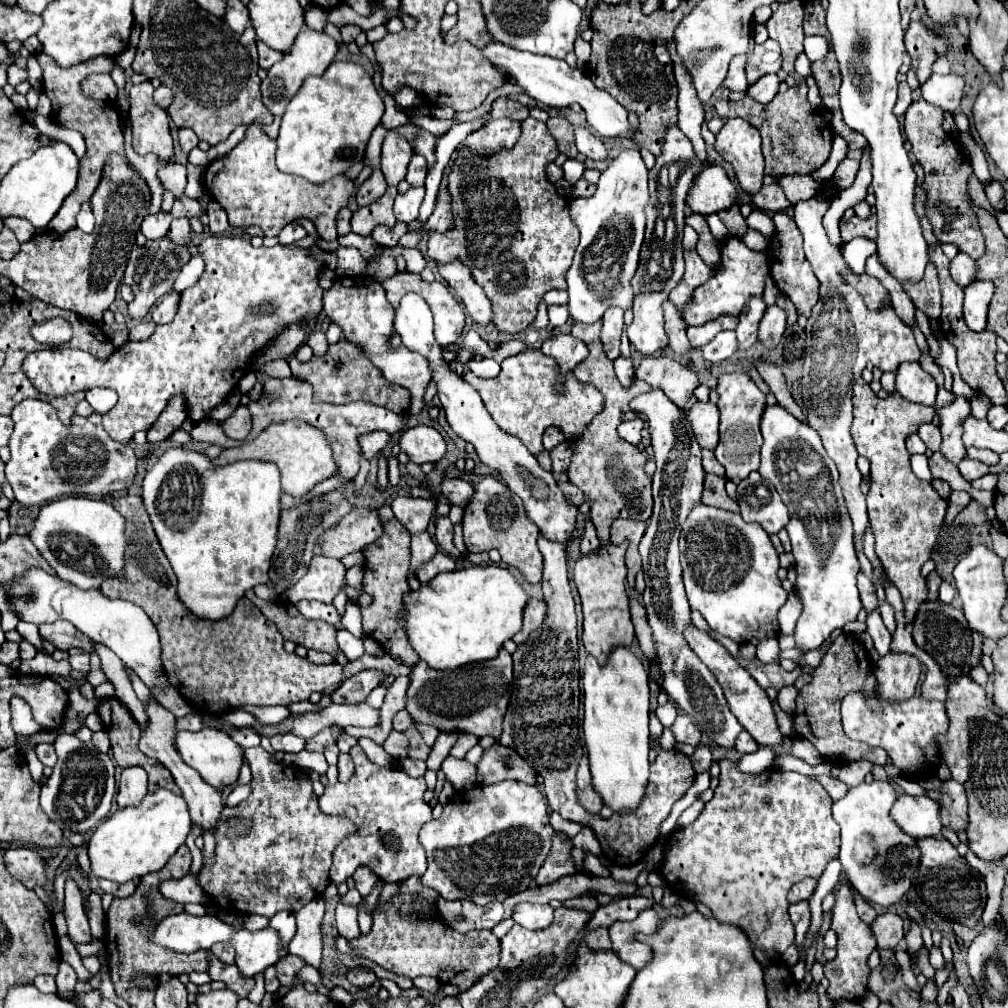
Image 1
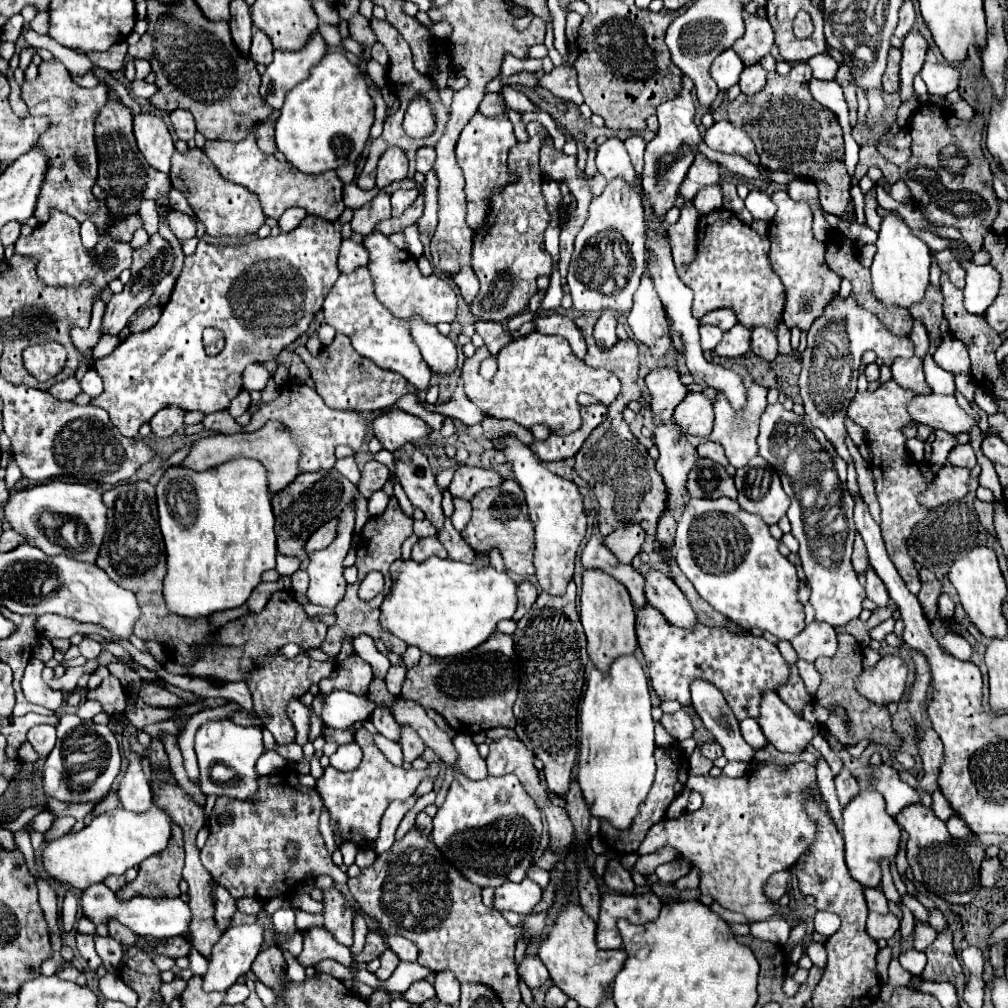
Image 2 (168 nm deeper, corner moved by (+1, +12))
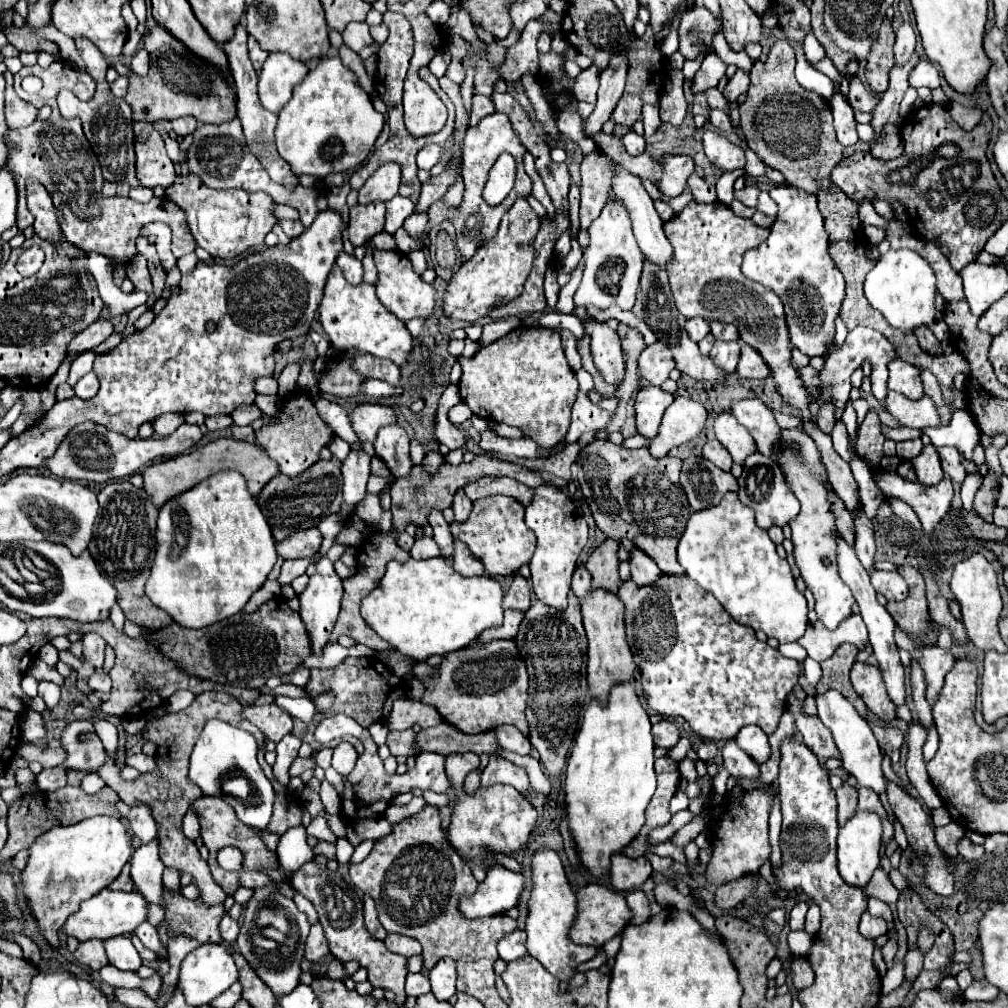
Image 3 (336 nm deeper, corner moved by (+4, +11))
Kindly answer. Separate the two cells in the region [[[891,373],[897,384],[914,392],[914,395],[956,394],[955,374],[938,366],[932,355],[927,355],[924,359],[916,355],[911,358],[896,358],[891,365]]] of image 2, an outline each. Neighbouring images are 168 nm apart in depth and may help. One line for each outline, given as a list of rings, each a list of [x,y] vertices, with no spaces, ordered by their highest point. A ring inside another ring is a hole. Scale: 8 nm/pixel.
[[[913,355],[911,358],[896,358],[891,365],[892,378],[905,390],[914,392],[914,395],[926,395],[932,393],[930,385],[926,383],[923,372],[923,359]]]
[[[927,355],[923,359],[923,372],[926,383],[930,385],[933,394],[950,395],[956,394],[954,375],[942,369],[934,362],[932,355]]]

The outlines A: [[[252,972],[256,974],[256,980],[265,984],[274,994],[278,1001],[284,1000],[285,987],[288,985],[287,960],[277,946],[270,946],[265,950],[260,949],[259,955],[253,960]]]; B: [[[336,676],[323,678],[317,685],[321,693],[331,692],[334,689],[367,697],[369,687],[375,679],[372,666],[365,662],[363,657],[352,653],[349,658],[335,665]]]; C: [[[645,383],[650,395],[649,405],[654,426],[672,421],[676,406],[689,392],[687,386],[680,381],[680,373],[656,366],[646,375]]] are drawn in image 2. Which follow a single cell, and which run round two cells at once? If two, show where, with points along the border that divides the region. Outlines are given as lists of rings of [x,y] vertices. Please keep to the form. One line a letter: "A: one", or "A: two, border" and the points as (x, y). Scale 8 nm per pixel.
A: one
B: one
C: one

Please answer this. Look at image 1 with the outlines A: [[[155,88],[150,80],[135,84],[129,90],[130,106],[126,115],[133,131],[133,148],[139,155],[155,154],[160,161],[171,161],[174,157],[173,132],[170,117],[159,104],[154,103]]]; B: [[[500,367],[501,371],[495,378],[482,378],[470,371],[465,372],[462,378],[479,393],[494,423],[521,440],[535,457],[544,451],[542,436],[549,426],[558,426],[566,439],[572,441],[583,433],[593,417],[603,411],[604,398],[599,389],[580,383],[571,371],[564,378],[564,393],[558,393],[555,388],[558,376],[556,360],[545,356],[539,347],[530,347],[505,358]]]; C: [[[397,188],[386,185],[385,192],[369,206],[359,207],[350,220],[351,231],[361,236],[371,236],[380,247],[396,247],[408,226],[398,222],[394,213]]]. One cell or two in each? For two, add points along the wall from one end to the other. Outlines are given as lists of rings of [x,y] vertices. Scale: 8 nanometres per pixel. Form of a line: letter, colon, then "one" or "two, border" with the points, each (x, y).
A: one
B: one
C: two, border (397, 222), (392, 225), (381, 223), (370, 234)

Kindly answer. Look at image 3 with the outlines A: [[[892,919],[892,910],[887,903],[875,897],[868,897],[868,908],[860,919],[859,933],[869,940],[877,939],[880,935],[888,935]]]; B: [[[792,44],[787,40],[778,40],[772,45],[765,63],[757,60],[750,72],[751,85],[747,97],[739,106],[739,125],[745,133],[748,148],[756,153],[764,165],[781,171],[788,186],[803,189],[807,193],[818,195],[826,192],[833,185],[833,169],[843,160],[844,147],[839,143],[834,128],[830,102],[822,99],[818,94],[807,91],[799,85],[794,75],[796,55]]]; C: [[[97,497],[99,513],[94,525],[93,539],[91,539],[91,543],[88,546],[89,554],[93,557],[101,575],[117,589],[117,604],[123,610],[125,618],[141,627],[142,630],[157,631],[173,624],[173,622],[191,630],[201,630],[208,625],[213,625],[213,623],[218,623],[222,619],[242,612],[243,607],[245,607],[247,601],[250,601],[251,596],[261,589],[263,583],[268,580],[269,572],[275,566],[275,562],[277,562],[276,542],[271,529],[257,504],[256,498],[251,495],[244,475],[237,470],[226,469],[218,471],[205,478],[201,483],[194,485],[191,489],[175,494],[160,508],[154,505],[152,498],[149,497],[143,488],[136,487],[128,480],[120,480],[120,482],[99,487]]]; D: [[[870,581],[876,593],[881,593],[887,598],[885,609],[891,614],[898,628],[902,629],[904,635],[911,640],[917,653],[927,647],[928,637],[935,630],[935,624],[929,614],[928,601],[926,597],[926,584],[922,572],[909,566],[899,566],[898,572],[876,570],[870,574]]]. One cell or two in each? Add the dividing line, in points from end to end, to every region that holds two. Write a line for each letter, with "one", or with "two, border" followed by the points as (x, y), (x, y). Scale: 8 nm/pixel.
A: two, border (867, 912), (873, 916), (883, 918), (889, 924)
B: one
C: two, border (158, 508), (154, 558), (144, 584), (144, 592), (174, 621)
D: two, border (898, 572), (908, 586), (908, 593), (901, 600), (887, 602)

